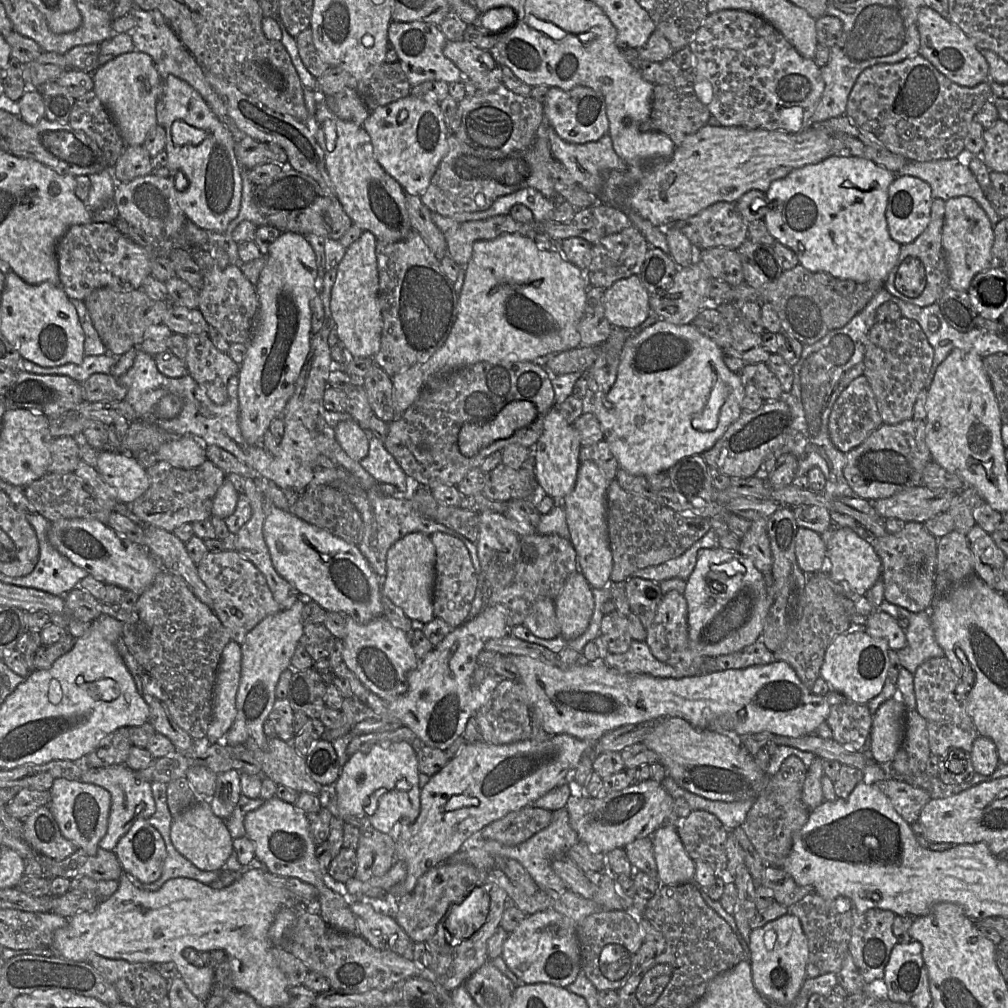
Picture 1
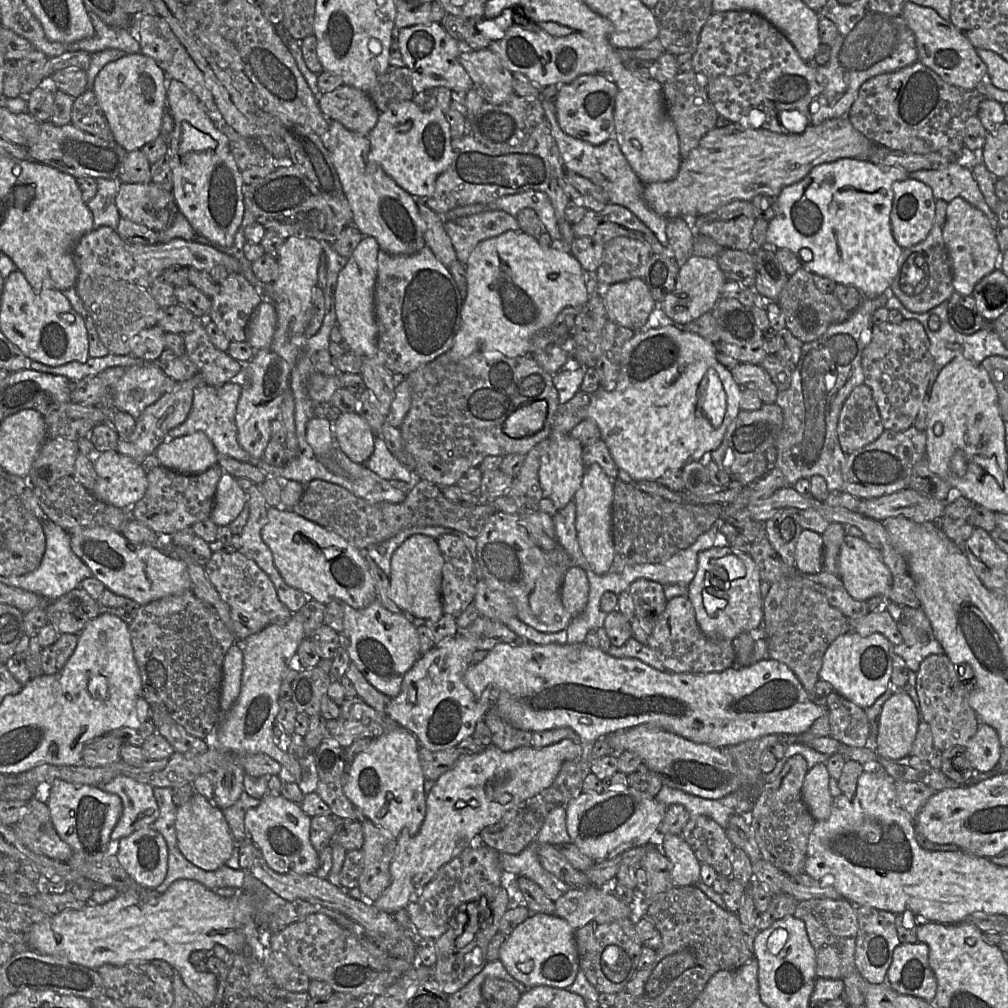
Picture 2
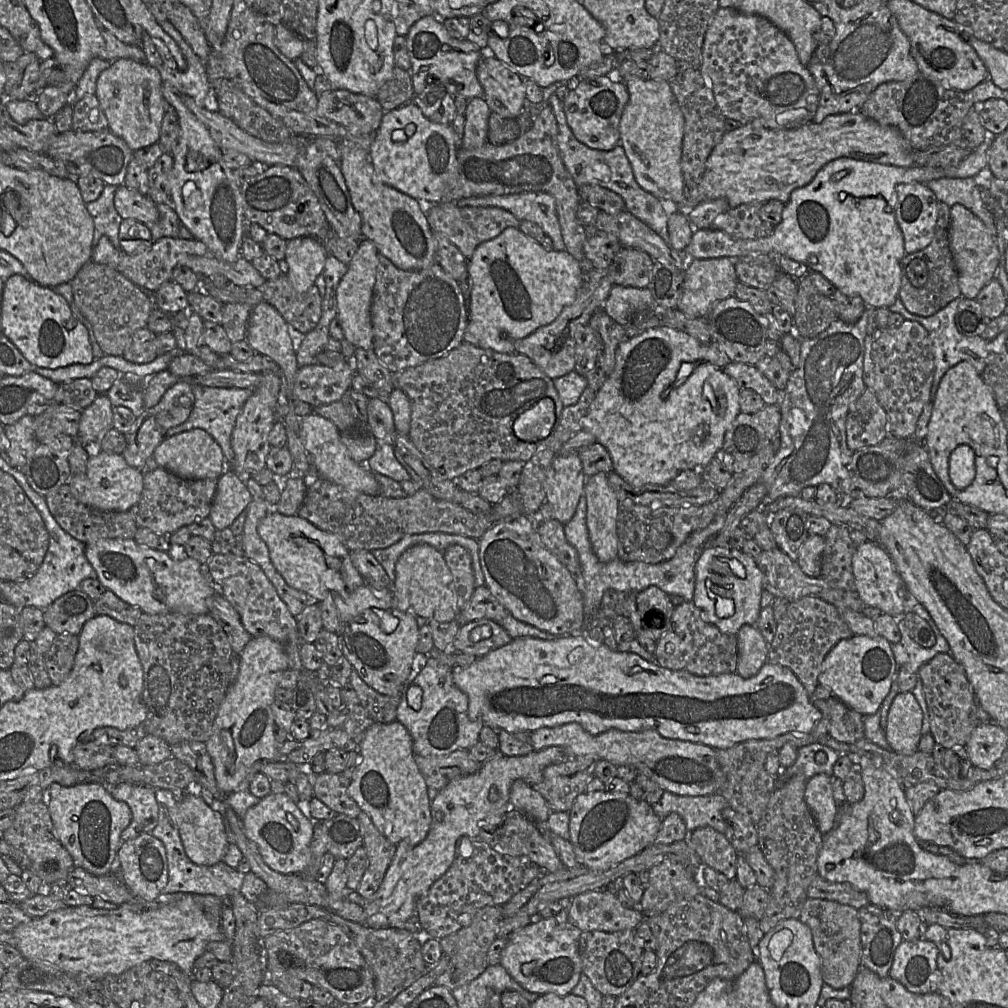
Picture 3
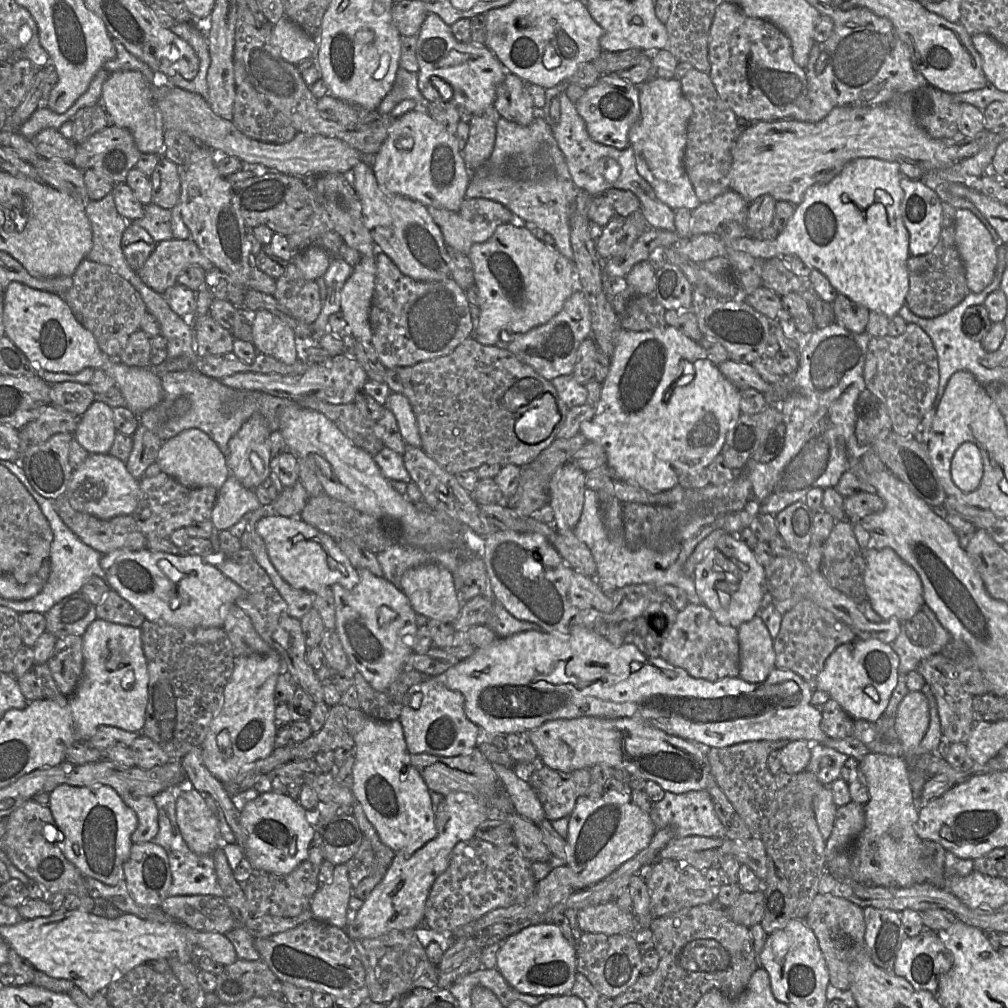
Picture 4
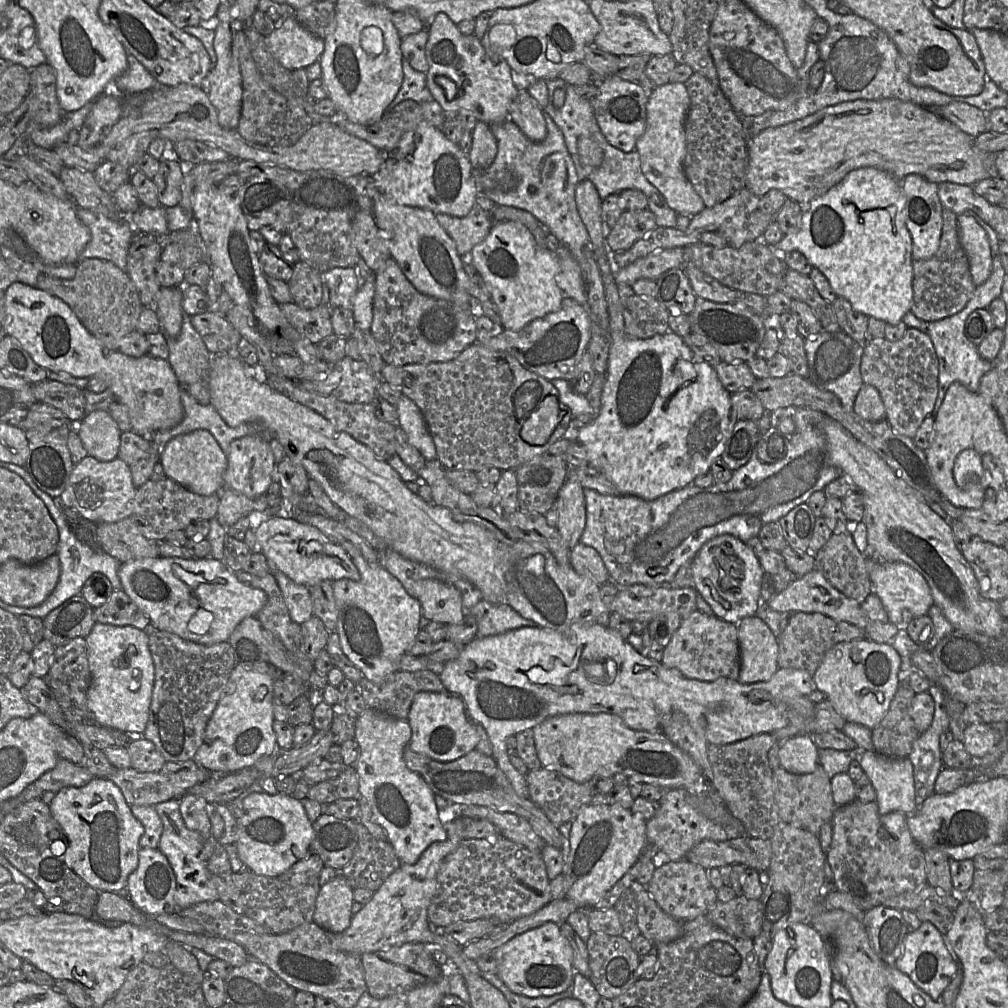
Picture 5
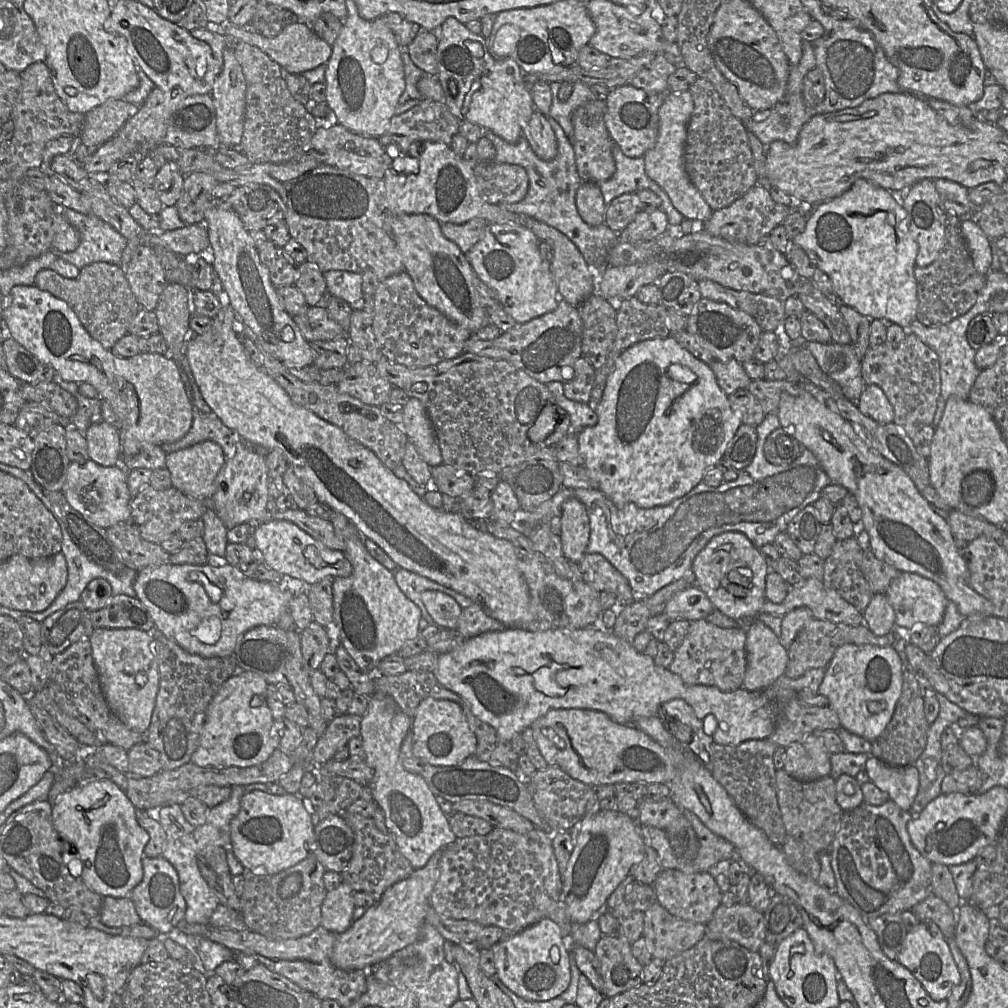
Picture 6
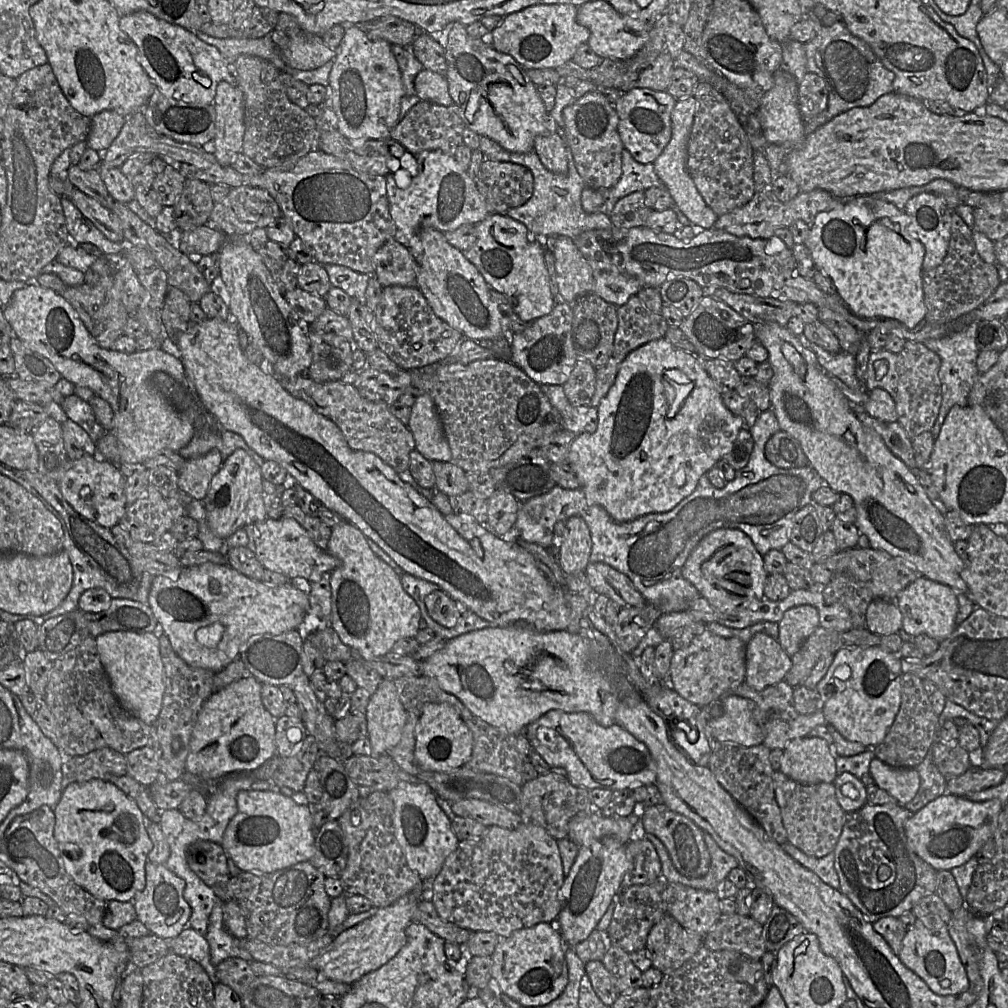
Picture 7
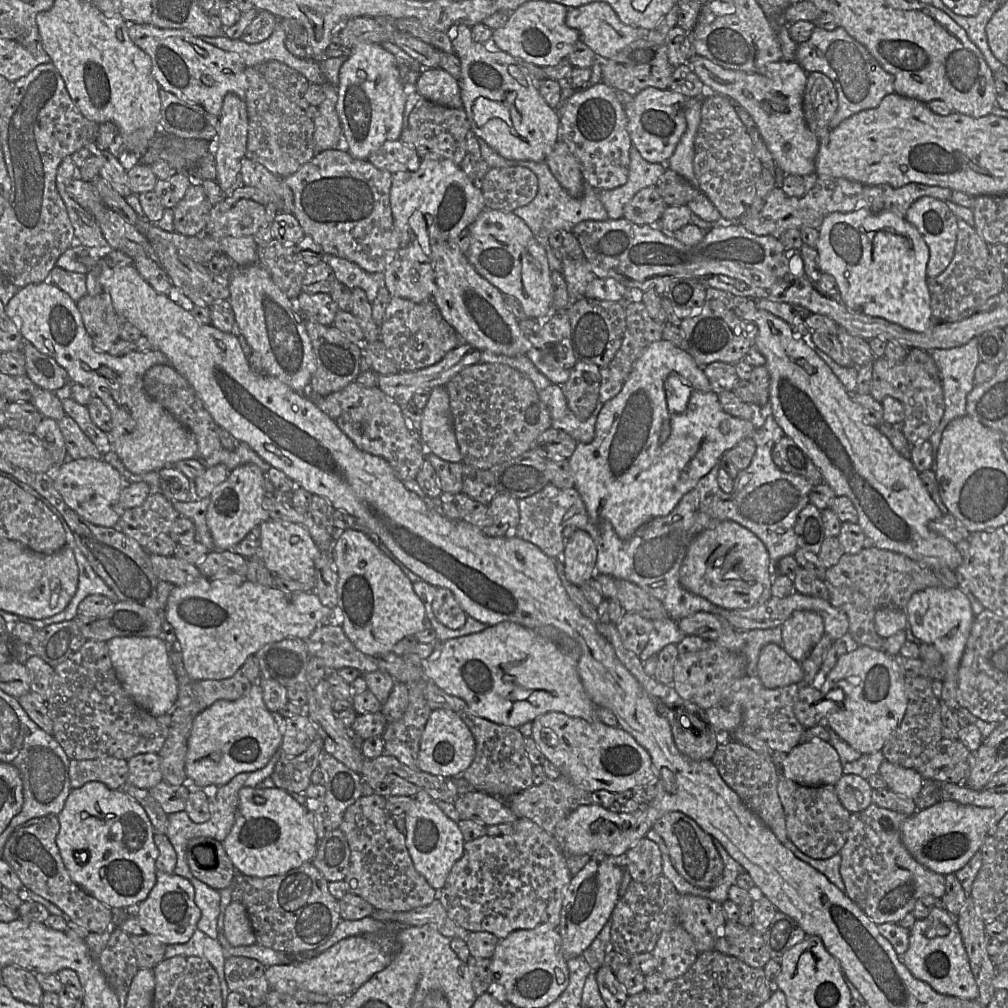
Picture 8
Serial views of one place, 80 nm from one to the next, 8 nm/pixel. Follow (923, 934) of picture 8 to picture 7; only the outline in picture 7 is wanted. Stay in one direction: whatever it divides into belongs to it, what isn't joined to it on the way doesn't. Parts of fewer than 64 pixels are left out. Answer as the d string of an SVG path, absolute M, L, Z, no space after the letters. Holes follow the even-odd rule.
M929 914L922 919L916 919L914 925L906 932L898 957L939 996L959 996L969 989L966 969L949 935L948 924L937 915Z

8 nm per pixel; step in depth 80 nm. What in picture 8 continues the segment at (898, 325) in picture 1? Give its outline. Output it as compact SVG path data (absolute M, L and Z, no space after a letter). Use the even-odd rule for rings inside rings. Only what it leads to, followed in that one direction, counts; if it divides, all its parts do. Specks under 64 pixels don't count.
M920 348L909 349L908 355L900 363L889 362L884 356L875 358L872 363L869 394L878 402L886 396L892 396L902 403L904 420L901 431L911 445L928 440L944 414L944 395L939 370L932 356Z

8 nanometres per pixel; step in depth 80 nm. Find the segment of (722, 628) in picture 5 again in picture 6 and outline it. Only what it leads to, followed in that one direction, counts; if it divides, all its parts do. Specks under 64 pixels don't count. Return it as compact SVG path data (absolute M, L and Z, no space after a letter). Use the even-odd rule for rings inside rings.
M706 619L690 622L681 645L674 651L668 670L677 674L687 685L714 686L723 692L742 688L746 659L746 625L721 628Z

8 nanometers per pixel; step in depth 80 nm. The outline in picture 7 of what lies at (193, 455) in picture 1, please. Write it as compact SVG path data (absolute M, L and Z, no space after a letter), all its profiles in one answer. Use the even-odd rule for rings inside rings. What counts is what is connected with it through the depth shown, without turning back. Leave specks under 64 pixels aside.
M217 449L200 457L187 459L178 472L181 493L193 499L205 500L211 481L223 463L223 457Z

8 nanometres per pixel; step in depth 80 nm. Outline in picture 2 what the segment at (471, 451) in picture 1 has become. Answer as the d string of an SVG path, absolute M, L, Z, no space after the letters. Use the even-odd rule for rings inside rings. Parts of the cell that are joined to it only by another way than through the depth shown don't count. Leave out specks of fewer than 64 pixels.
M537 400L521 406L509 415L503 431L512 438L527 437L539 432L546 422L550 422L548 404L545 400Z

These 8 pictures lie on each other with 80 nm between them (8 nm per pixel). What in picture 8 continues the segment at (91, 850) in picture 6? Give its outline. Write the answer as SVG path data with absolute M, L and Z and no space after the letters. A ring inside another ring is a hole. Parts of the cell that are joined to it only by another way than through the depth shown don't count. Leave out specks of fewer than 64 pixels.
M90 781L70 791L57 817L60 830L56 843L72 881L110 909L125 909L137 916L137 905L147 898L156 883L155 862L159 855L153 839L154 828L144 808L120 789L112 790L101 782Z

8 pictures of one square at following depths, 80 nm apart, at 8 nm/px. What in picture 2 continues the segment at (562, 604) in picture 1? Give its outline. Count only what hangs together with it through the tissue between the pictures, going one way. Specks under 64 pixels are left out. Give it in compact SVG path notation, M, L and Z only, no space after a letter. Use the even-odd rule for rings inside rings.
M573 566L567 570L560 595L564 608L572 618L585 609L589 596L589 581L584 569Z

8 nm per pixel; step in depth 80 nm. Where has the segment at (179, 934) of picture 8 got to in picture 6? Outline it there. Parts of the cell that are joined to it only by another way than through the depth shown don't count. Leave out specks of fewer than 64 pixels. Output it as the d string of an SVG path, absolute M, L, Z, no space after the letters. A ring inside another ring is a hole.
M142 857L143 878L133 888L129 898L133 901L136 911L143 923L159 934L171 932L184 919L186 902L180 893L179 878L176 869L163 857Z

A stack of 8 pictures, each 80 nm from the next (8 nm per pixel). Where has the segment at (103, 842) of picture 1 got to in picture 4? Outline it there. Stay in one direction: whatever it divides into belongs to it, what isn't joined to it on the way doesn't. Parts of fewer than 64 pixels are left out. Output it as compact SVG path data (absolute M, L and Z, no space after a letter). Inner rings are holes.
M122 796L124 803L129 806L138 819L138 825L131 836L133 843L151 842L159 831L158 810L154 799L150 796Z

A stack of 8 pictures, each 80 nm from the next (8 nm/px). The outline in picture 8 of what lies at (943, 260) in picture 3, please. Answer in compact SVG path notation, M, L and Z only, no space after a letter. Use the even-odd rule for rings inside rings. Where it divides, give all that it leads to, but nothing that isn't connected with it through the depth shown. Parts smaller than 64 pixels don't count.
M962 219L957 220L957 227L957 241L951 263L940 275L928 277L926 281L934 320L958 321L962 313L978 308L1007 286L1007 279L989 251L990 246L975 228Z

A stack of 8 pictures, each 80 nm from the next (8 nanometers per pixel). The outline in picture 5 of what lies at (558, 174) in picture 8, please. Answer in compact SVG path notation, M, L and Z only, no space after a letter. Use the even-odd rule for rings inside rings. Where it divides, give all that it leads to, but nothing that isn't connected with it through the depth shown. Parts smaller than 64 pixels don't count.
M518 89L509 109L509 117L527 138L541 142L547 135L543 109L539 107L527 89Z

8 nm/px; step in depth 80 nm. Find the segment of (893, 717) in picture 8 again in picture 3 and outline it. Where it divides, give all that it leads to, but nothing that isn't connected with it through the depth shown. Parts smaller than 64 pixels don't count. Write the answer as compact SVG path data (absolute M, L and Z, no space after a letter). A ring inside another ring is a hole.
M853 635L839 641L826 655L819 684L831 690L832 695L862 715L875 714L896 681L898 666L891 643L883 637Z

